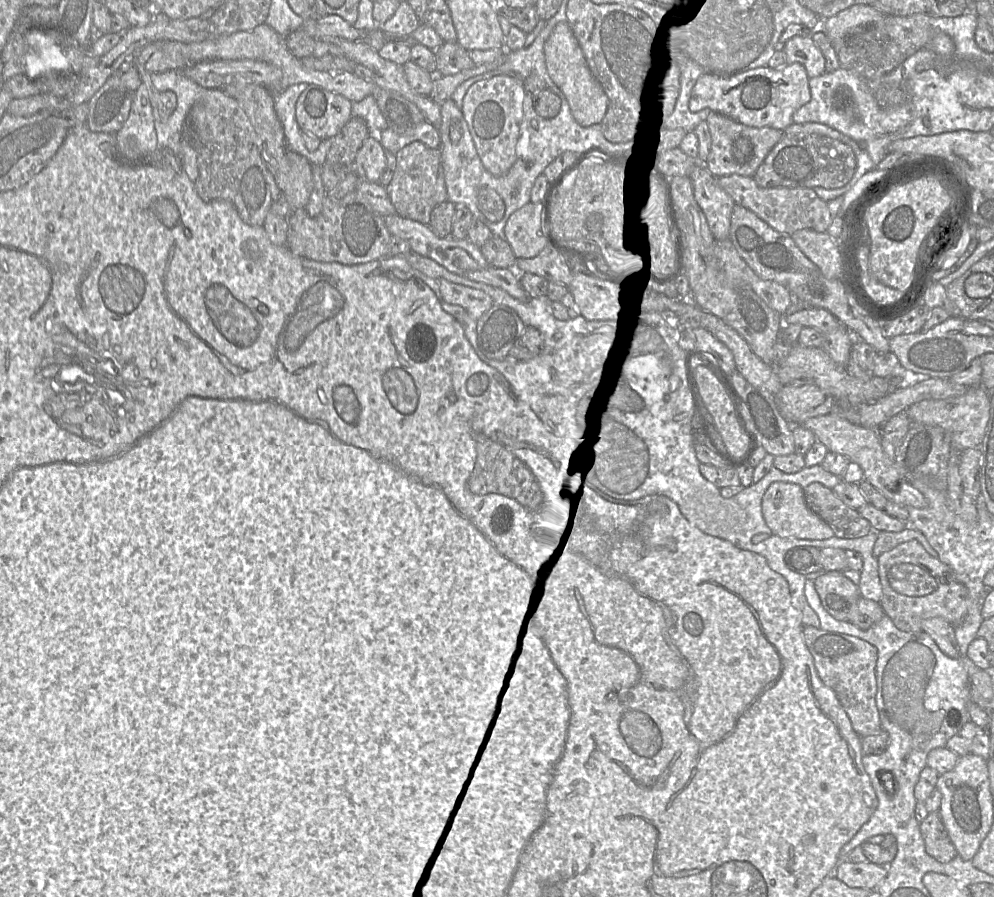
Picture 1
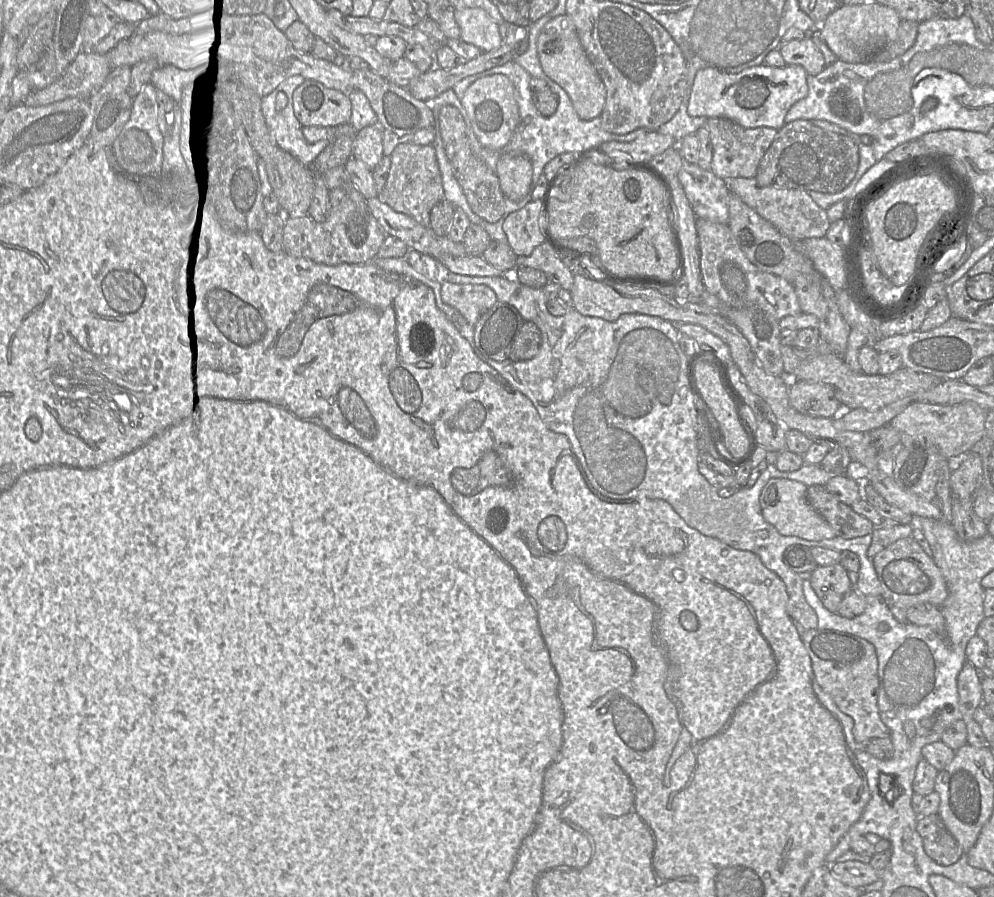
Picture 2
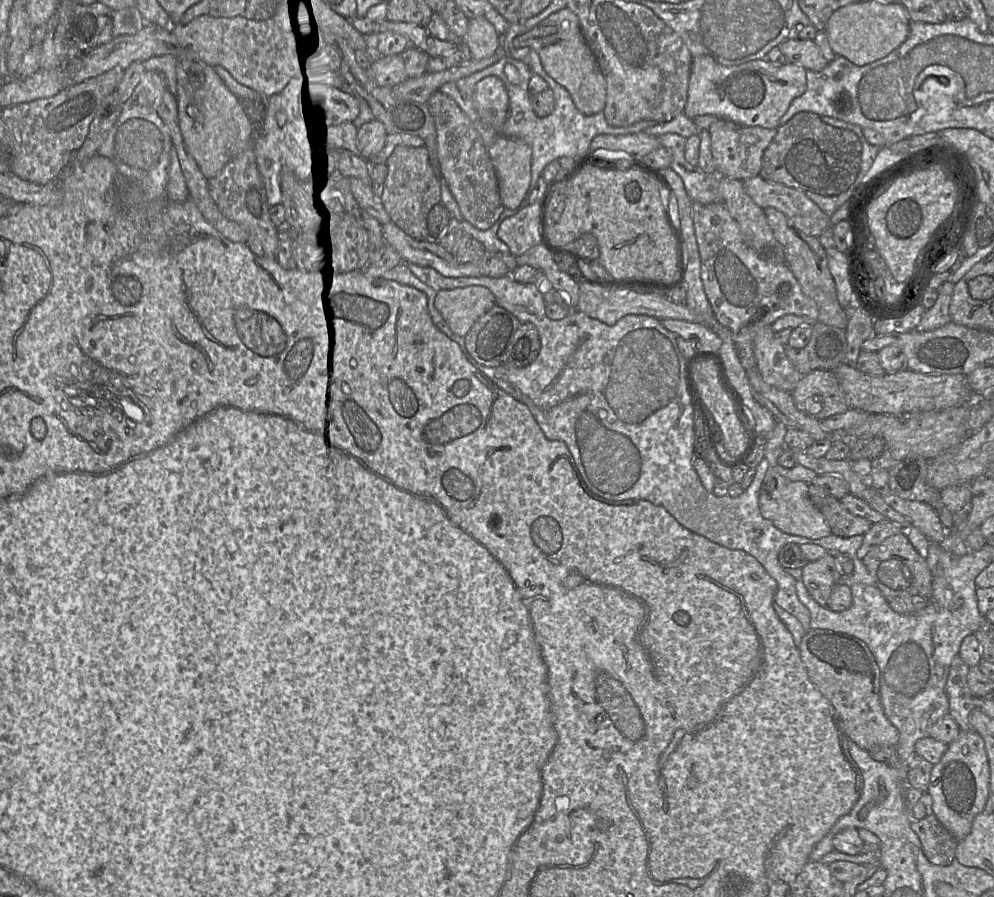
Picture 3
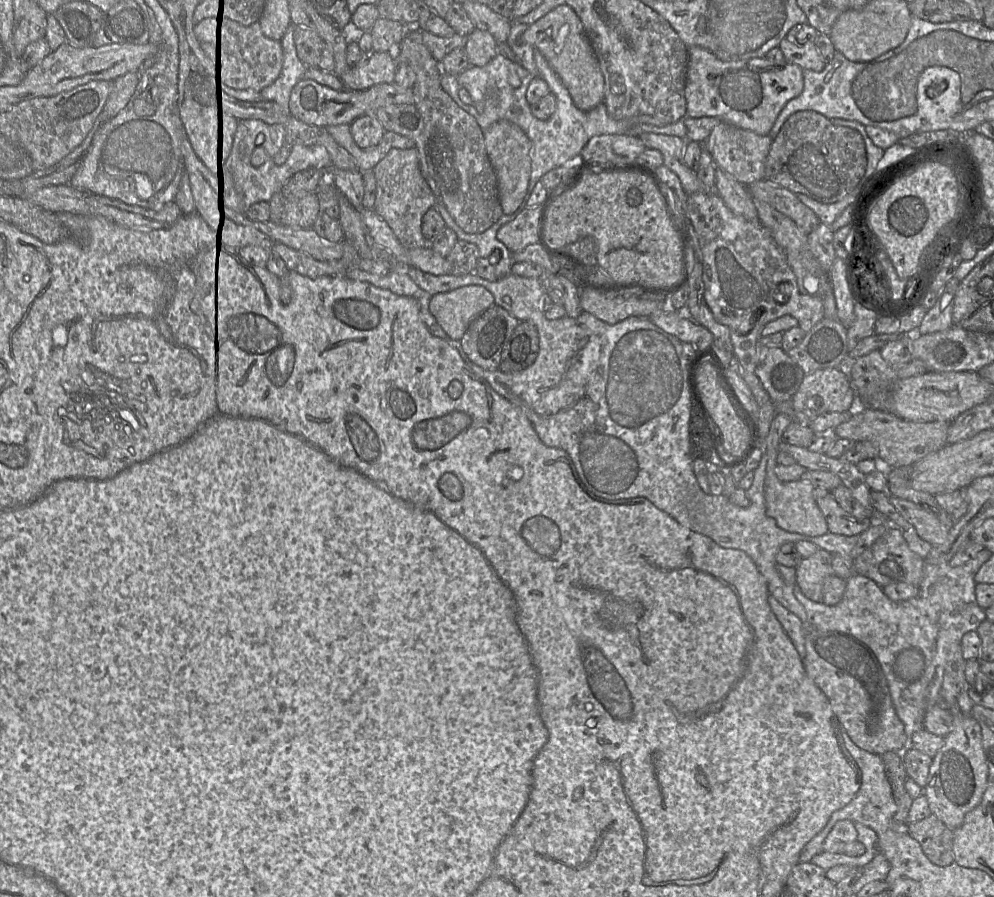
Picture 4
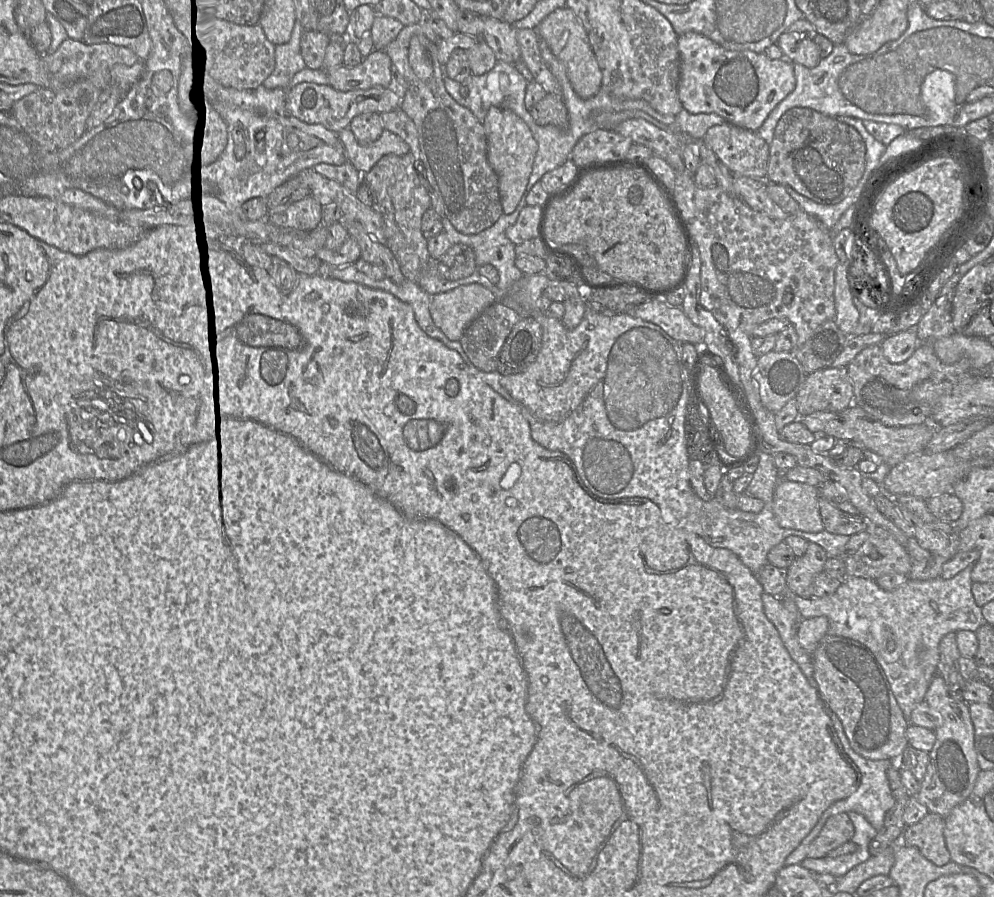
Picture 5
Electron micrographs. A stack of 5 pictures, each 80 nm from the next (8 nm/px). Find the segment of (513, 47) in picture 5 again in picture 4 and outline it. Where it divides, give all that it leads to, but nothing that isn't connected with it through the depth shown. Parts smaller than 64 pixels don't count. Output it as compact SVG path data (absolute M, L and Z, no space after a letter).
M466 1L462 3L475 28L488 31L497 43L507 42L511 29L511 19L507 19L488 6L479 2Z

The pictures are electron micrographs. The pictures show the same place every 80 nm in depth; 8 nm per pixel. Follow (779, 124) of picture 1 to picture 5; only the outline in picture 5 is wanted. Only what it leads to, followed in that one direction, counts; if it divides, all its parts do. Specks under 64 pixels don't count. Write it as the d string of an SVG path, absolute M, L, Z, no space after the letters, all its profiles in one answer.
M696 32L679 35L678 49L680 54L678 96L683 108L691 114L716 113L726 122L751 131L758 131L769 113L796 86L793 63L784 58L784 55L780 59L770 59L764 52L727 50L710 38Z

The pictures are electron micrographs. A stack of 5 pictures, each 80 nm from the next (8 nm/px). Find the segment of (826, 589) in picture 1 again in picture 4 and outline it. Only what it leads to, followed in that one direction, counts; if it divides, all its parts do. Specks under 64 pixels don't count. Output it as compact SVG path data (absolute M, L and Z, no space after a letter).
M818 549L812 556L804 558L796 566L796 585L813 602L822 603L822 589L826 577L833 575L832 555Z

